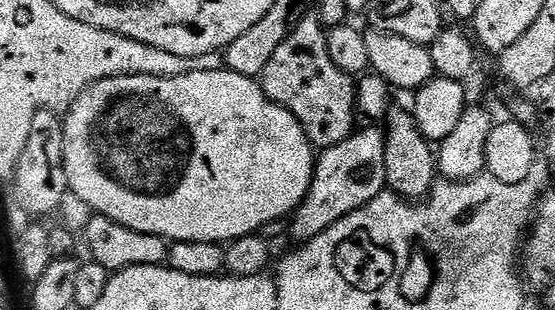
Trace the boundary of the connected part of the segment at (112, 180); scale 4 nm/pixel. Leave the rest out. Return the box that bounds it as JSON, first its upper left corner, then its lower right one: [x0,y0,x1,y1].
[62,68,316,243]

